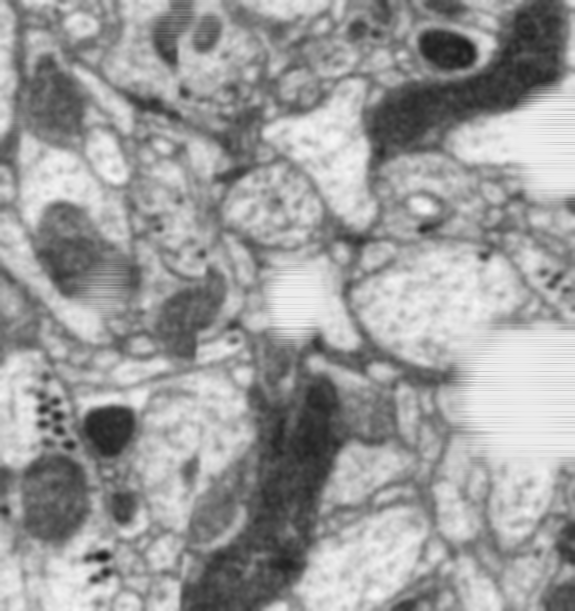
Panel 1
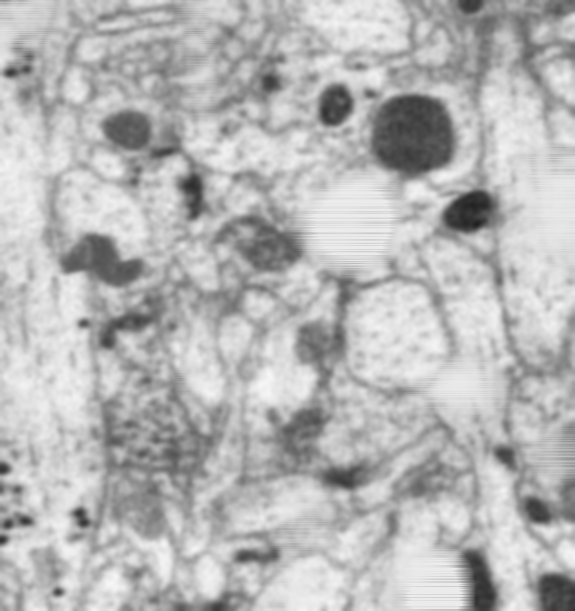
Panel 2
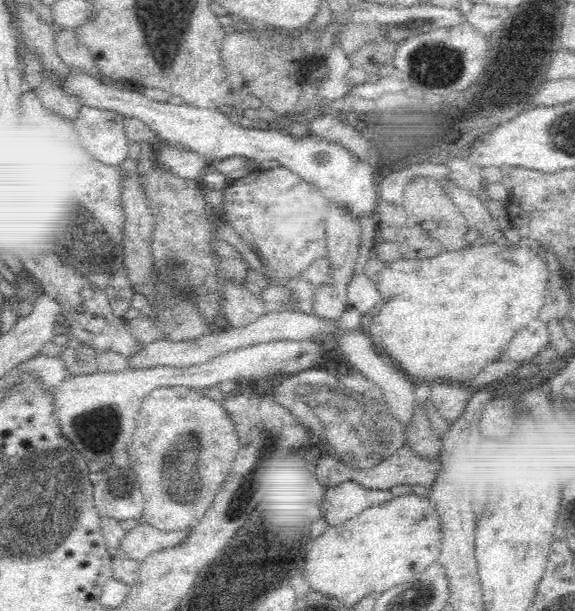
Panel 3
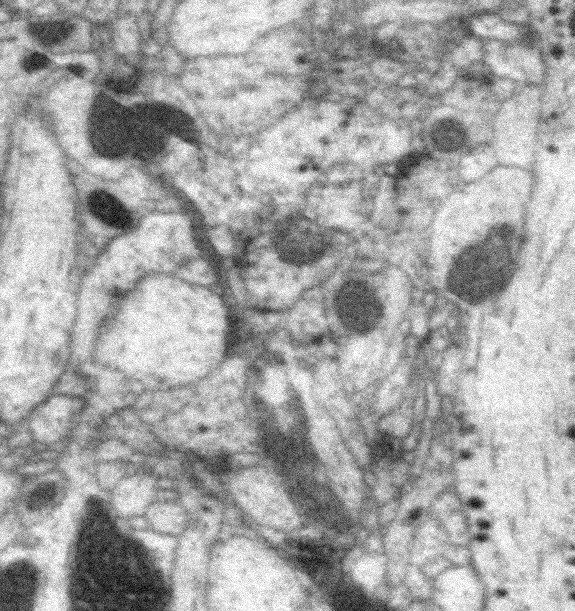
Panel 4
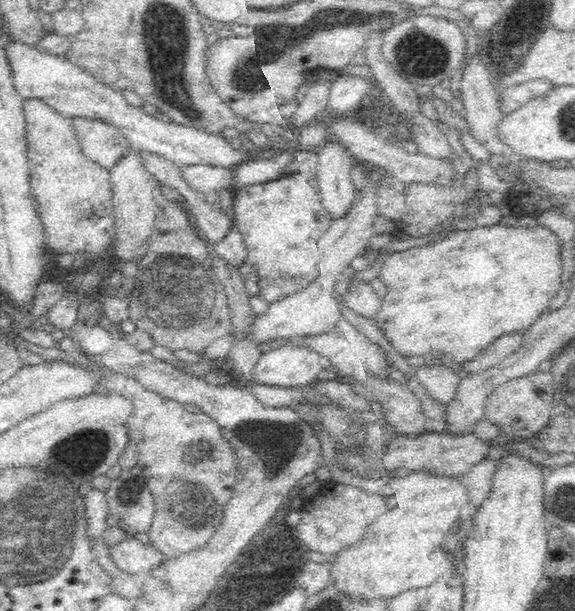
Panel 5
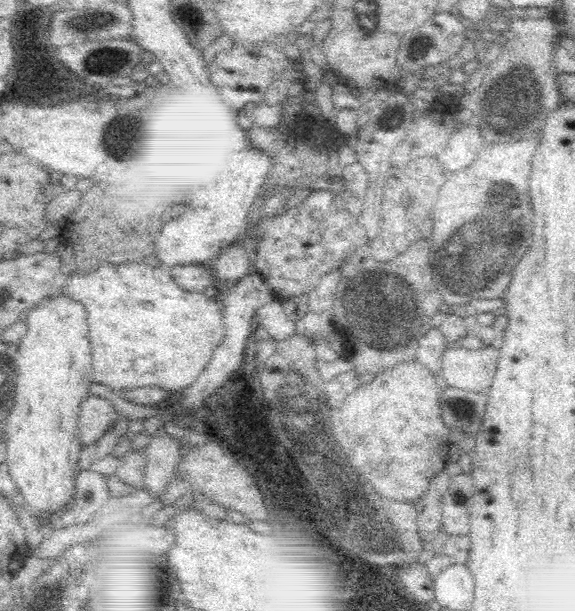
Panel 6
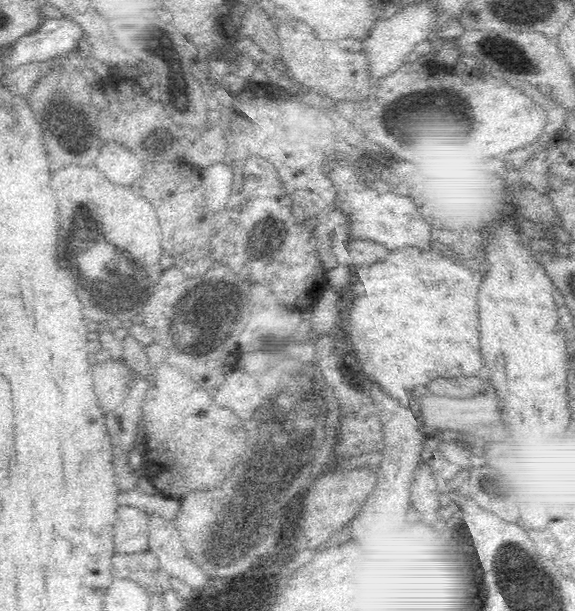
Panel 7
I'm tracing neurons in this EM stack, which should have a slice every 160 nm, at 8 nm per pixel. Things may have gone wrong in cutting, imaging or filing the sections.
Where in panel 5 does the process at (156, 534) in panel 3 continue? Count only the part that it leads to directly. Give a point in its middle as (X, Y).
(139, 557)

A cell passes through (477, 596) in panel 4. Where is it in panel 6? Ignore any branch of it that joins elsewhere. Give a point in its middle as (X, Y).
(453, 587)

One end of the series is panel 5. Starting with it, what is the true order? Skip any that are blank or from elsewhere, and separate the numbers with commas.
5, 3, 1, 6, 7, 4, 2

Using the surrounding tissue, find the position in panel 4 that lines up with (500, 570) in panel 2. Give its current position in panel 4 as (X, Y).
(65, 562)

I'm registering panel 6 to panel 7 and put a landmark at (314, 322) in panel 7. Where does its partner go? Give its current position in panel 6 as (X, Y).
(267, 321)

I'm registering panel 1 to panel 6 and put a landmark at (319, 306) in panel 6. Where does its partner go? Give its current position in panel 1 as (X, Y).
(256, 287)

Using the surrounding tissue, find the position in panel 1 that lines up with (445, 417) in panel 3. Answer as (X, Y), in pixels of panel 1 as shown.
(441, 402)

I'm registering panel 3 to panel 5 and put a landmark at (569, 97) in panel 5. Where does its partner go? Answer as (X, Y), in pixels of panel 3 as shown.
(573, 109)

